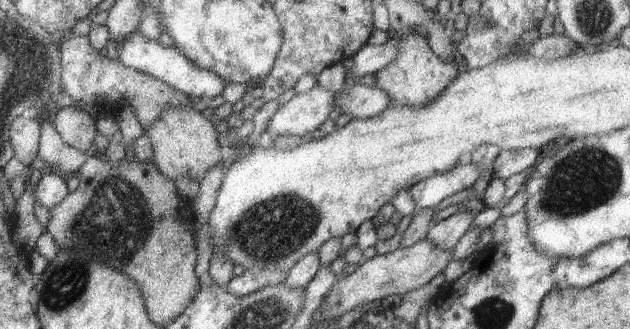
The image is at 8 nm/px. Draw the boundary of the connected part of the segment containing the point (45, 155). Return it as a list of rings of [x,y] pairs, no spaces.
[[[50,117],[40,120],[40,136],[37,156],[45,164],[53,166],[62,175],[78,173],[81,164],[86,160],[86,154],[71,146],[67,146],[61,136],[55,131]]]

